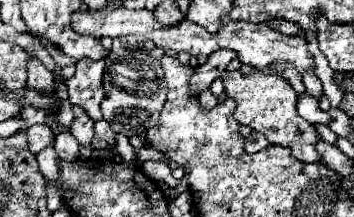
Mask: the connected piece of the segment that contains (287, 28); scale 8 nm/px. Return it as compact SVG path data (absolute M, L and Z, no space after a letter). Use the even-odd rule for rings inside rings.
M273 20L269 24L273 24L273 28L279 30L281 34L299 34L301 32L299 26L295 26L295 22L289 22L289 20Z

